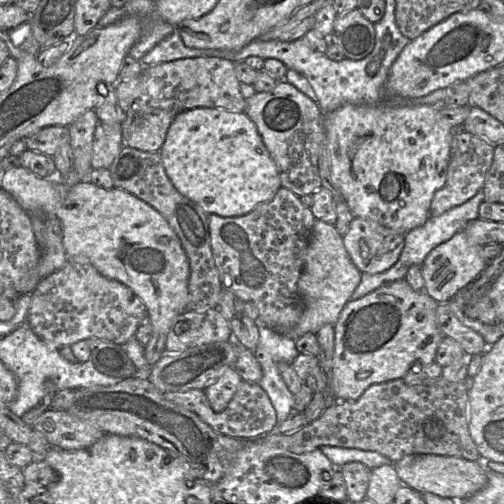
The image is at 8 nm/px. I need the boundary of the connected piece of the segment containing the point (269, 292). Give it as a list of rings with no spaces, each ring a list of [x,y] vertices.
[[[280,187],[276,192],[275,196],[266,202],[259,204],[252,211],[241,216],[223,217],[216,214],[209,215],[209,227],[210,227],[210,239],[211,239],[211,250],[214,258],[215,265],[217,267],[220,281],[223,289],[233,292],[244,302],[252,302],[256,305],[259,311],[259,317],[256,322],[263,323],[270,329],[281,333],[291,331],[291,329],[298,323],[303,314],[303,302],[298,293],[298,280],[302,273],[302,269],[305,261],[305,254],[310,241],[312,228],[315,222],[315,217],[312,210],[305,206],[301,201],[300,197],[293,193],[286,187]]]

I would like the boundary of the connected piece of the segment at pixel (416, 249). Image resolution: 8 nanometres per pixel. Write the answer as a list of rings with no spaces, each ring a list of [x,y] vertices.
[[[481,189],[475,196],[470,198],[465,203],[455,206],[440,215],[430,215],[423,225],[408,231],[405,235],[403,250],[397,262],[389,269],[380,273],[369,274],[362,272],[361,281],[354,290],[351,298],[361,298],[386,283],[405,278],[408,269],[412,265],[422,265],[425,258],[434,247],[449,240],[458,231],[463,230],[469,221],[479,218],[479,206],[483,201],[484,191]]]

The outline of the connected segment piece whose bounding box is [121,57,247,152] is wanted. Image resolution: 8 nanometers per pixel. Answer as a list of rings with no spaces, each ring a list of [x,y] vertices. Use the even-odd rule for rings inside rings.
[[[194,57],[144,66],[140,77],[140,94],[125,112],[126,118],[121,123],[125,146],[146,152],[159,152],[167,131],[175,117],[194,108],[224,108],[229,111],[245,112],[247,100],[240,91],[240,80],[236,74],[235,63],[219,57]]]

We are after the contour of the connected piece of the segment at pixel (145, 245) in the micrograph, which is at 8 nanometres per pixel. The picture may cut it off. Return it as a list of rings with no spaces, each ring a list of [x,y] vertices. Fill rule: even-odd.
[[[22,165],[4,171],[1,190],[13,197],[30,215],[45,215],[60,221],[68,260],[91,264],[104,277],[129,287],[143,301],[152,324],[152,337],[144,349],[145,359],[150,367],[154,365],[166,353],[168,333],[175,319],[187,311],[188,301],[189,260],[167,220],[149,204],[122,189],[104,189],[90,181],[69,186],[57,177],[40,178]]]

